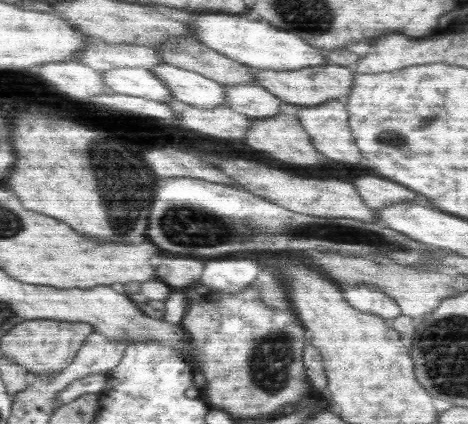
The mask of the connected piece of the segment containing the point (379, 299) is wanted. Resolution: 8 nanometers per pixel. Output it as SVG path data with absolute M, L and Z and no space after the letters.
M369 284L349 286L344 290L344 300L356 310L378 314L382 318L394 319L403 314L396 301Z

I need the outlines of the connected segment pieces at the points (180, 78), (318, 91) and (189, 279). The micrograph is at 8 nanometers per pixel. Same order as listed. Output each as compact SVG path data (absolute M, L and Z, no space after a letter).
M168 63L150 70L168 87L176 100L201 109L225 106L225 88L219 82Z
M326 64L322 66L306 67L300 70L272 70L256 69L253 72L255 83L262 86L286 103L304 106L316 106L327 100L344 100L352 88L352 79L357 73L353 66Z
M160 256L160 260L154 262L158 267L158 279L174 288L182 288L188 284L194 286L200 281L204 270L202 260L188 256Z

